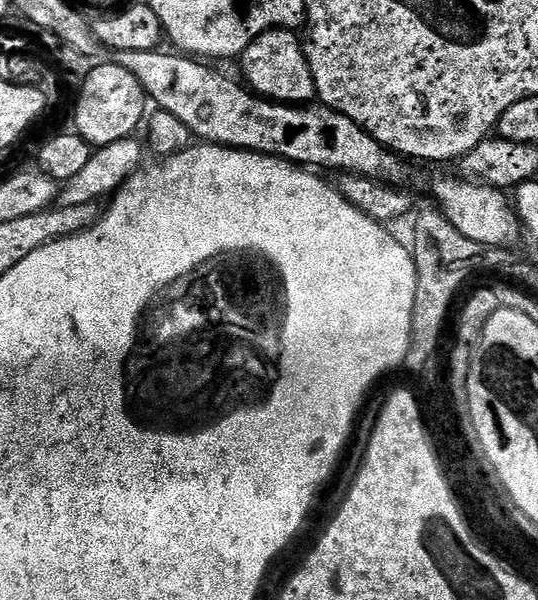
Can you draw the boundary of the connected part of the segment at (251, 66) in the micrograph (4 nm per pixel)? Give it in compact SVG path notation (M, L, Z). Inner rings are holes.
M273 29L262 33L239 56L238 64L244 70L243 78L255 94L274 103L308 105L316 99L314 73L310 73L304 43L292 29Z

